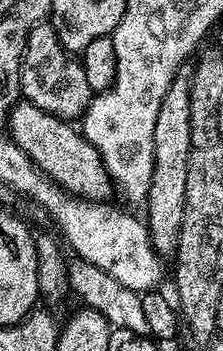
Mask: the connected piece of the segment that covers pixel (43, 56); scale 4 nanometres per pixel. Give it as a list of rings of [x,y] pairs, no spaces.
[[[49,20],[29,30],[21,57],[19,80],[24,101],[35,104],[35,108],[43,108],[43,112],[51,112],[56,118],[66,120],[80,119],[95,93],[91,84],[87,84],[87,72],[83,72],[80,61],[63,48],[57,28]]]

